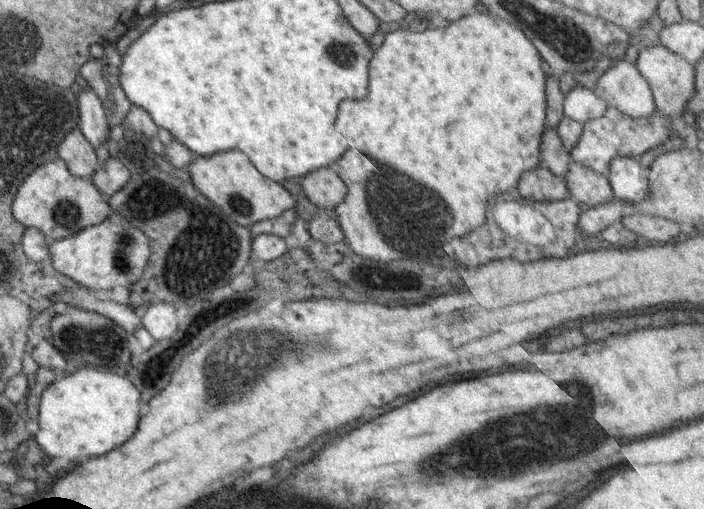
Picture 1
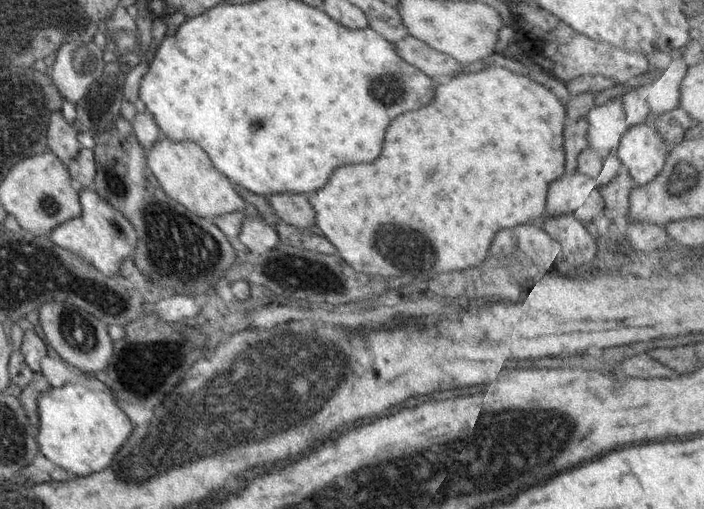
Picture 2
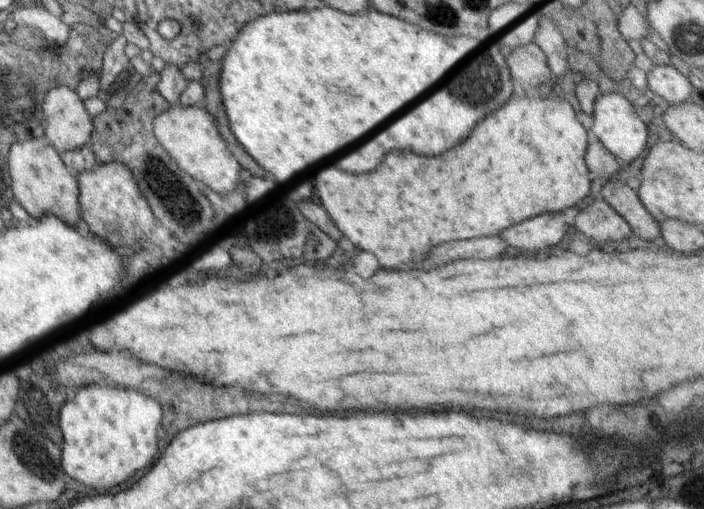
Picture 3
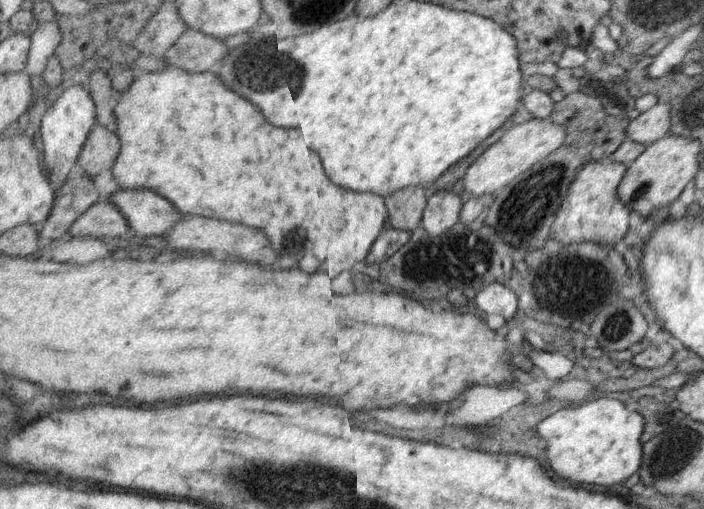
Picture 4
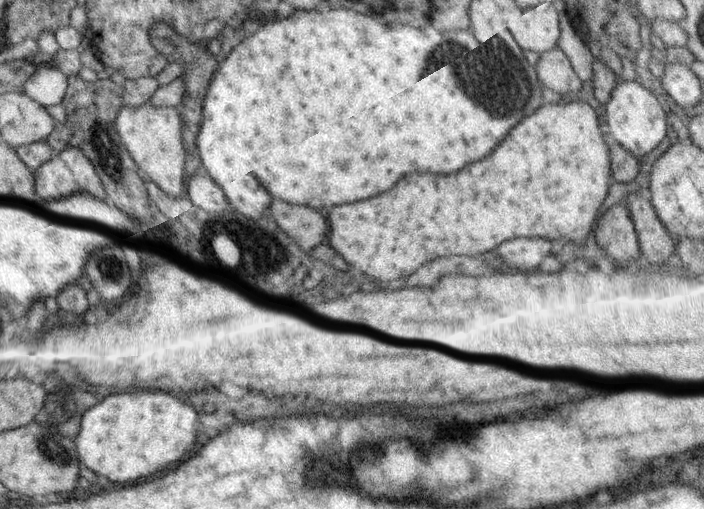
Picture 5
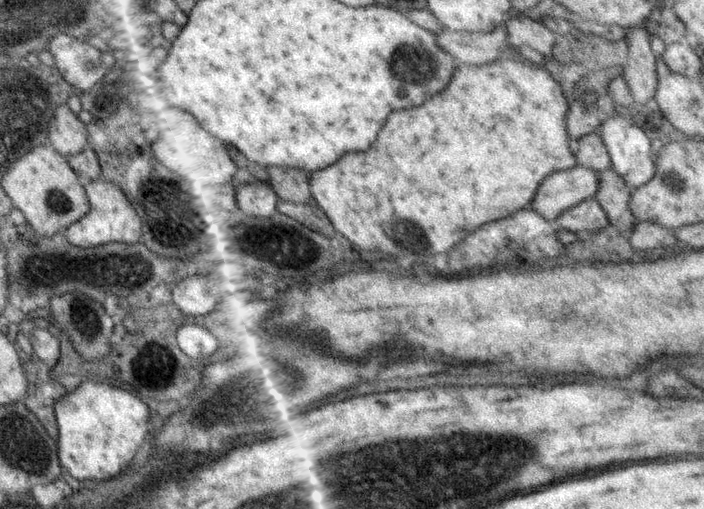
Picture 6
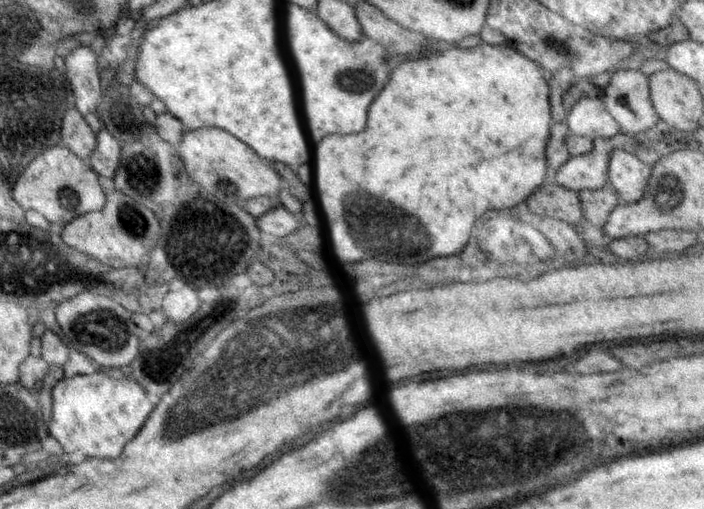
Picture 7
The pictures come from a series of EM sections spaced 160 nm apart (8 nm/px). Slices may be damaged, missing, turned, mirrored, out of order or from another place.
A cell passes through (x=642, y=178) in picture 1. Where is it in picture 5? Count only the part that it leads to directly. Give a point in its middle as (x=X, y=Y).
(x=636, y=118)

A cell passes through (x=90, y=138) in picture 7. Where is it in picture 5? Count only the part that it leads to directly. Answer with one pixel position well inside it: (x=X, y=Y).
(x=22, y=124)

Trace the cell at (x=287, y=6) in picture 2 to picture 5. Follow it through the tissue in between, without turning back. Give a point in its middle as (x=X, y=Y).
(x=309, y=114)

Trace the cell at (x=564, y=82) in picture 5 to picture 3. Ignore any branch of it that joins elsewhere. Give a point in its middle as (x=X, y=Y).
(x=530, y=67)

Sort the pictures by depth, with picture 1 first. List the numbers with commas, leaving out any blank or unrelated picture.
1, 7, 2, 6, 4, 3, 5

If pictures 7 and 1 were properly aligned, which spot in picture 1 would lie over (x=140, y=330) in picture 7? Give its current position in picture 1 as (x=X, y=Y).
(x=128, y=337)

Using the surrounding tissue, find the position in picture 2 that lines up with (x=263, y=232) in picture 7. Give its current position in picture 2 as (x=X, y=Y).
(x=245, y=253)

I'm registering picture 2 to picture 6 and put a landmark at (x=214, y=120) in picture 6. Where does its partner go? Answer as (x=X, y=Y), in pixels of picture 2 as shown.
(x=209, y=145)

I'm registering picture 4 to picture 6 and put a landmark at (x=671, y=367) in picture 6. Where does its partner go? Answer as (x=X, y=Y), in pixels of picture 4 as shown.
(x=19, y=368)

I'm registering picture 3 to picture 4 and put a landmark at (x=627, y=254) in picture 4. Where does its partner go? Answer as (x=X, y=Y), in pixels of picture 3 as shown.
(x=84, y=263)

